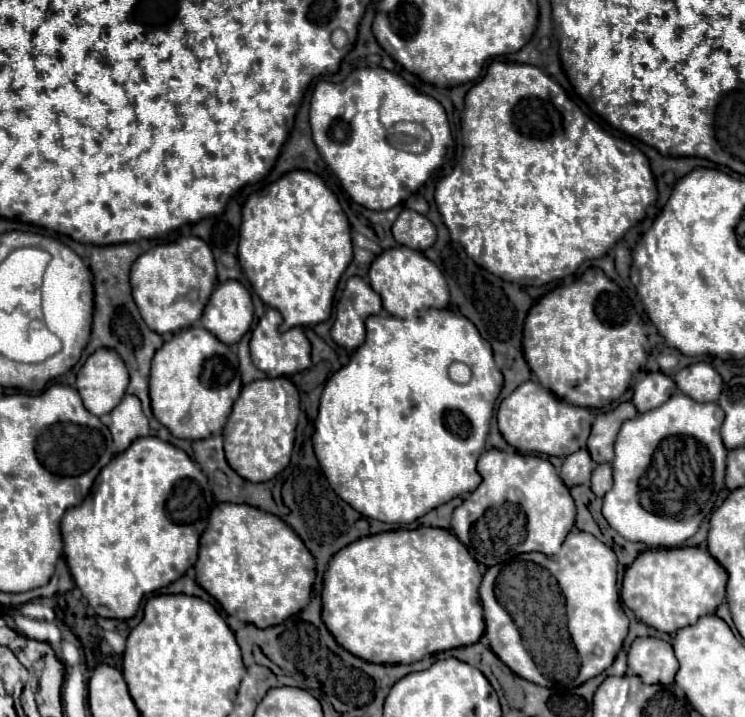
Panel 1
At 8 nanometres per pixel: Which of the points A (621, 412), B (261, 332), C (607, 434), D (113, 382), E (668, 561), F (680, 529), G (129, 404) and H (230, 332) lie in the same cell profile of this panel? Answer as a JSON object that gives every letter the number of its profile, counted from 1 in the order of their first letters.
{"A":1,"B":2,"C":1,"D":3,"E":4,"F":5,"G":6,"H":7}

